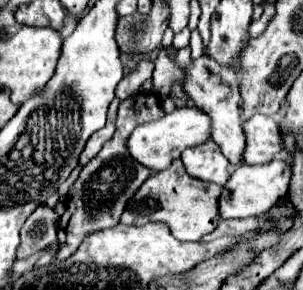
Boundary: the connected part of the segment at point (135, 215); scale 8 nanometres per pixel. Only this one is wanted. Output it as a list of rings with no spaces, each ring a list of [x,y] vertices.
[[[172,161],[172,165],[164,171],[150,175],[134,197],[128,201],[120,223],[124,225],[146,225],[148,221],[166,223],[176,239],[182,241],[200,241],[204,235],[216,229],[220,217],[216,209],[216,199],[220,197],[220,185],[208,185],[206,181],[196,181],[184,173],[180,161]]]

